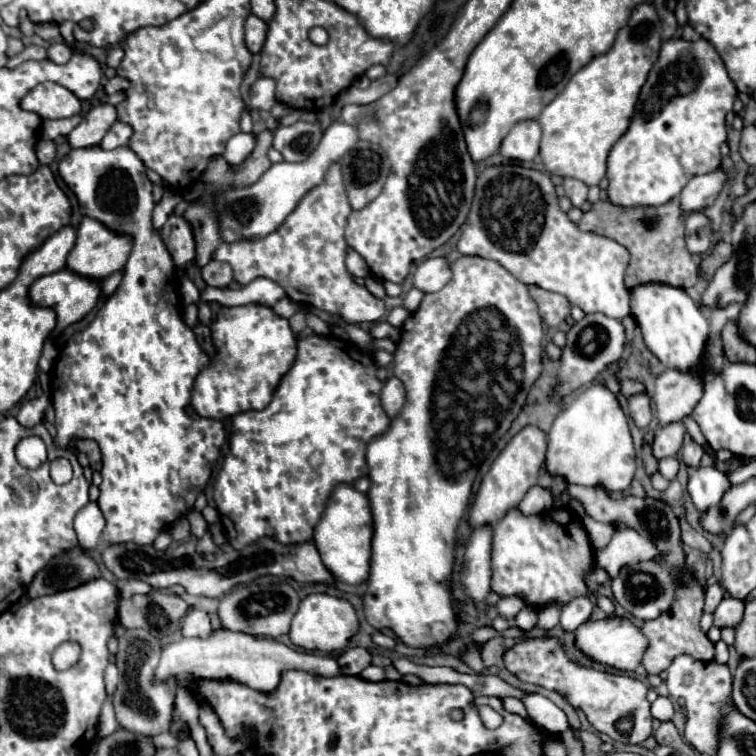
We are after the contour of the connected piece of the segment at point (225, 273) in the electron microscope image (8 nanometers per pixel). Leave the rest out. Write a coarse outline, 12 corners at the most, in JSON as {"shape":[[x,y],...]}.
{"shape":[[212,259],[202,267],[206,285],[228,287],[234,279],[228,263]]}

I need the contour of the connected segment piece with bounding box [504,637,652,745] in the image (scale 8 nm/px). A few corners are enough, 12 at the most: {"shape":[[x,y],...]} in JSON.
{"shape":[[558,637],[504,653],[610,739],[652,733],[648,685],[572,661]]}

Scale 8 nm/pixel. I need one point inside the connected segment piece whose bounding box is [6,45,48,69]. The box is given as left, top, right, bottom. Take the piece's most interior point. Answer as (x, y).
(31, 52)

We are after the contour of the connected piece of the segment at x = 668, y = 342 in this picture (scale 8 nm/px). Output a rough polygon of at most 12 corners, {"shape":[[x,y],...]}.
{"shape":[[640,285],[630,307],[666,367],[698,367],[708,323],[684,289]]}

